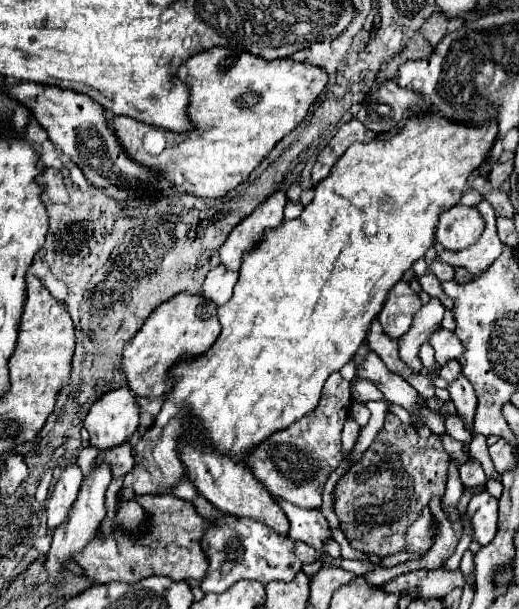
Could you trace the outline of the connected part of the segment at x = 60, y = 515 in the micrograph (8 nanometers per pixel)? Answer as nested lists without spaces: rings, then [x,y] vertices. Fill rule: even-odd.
[[[71,465],[67,467],[57,485],[53,487],[53,493],[47,501],[47,527],[49,529],[55,529],[59,527],[59,523],[63,523],[79,495],[79,489],[81,489],[81,483],[83,483],[83,475],[79,471],[77,465]]]

